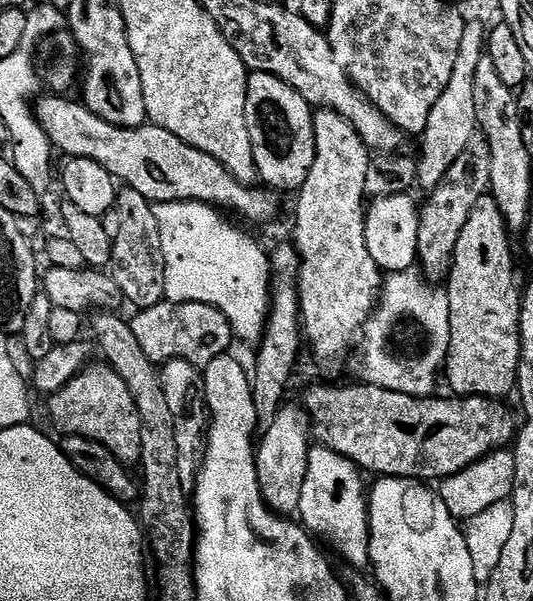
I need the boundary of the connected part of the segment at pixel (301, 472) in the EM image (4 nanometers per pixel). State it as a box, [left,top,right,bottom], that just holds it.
[256,405,311,518]

